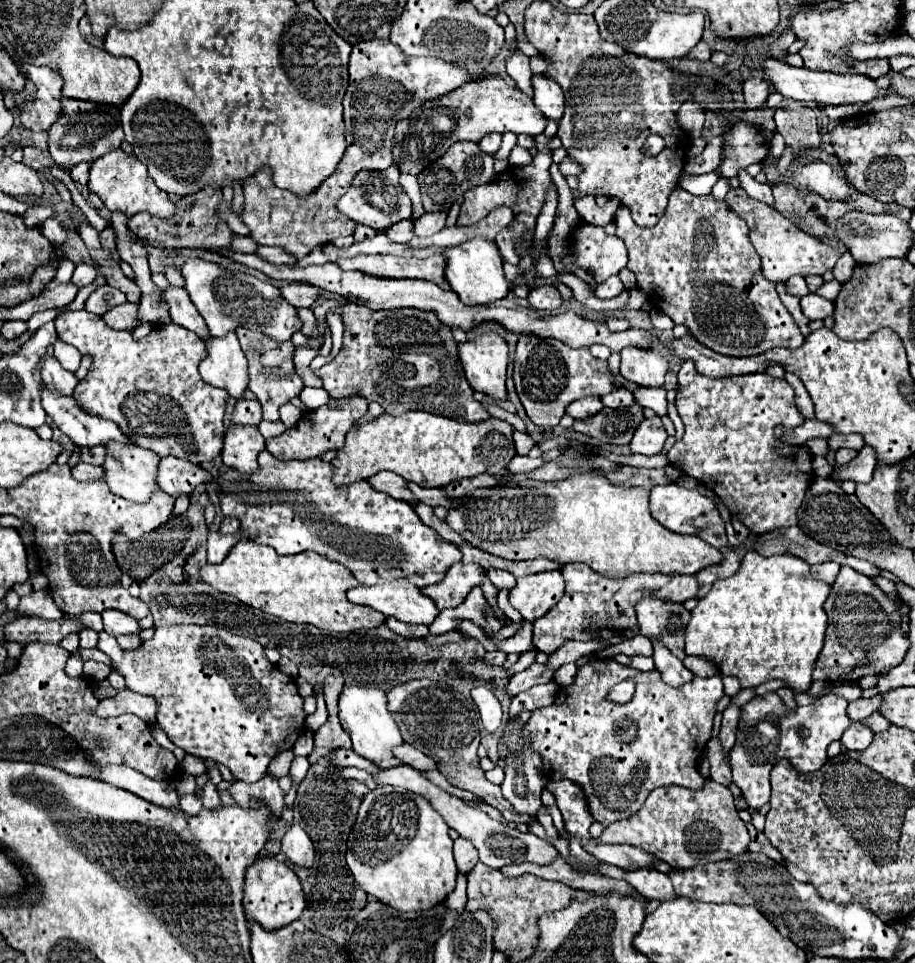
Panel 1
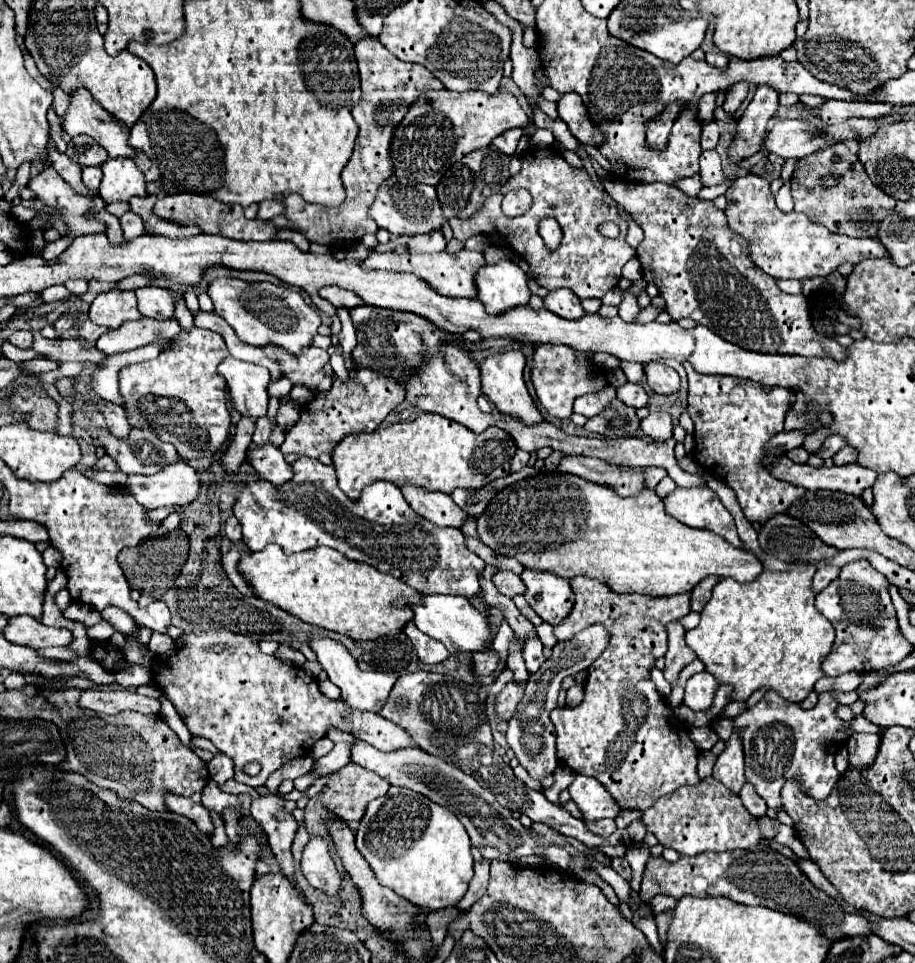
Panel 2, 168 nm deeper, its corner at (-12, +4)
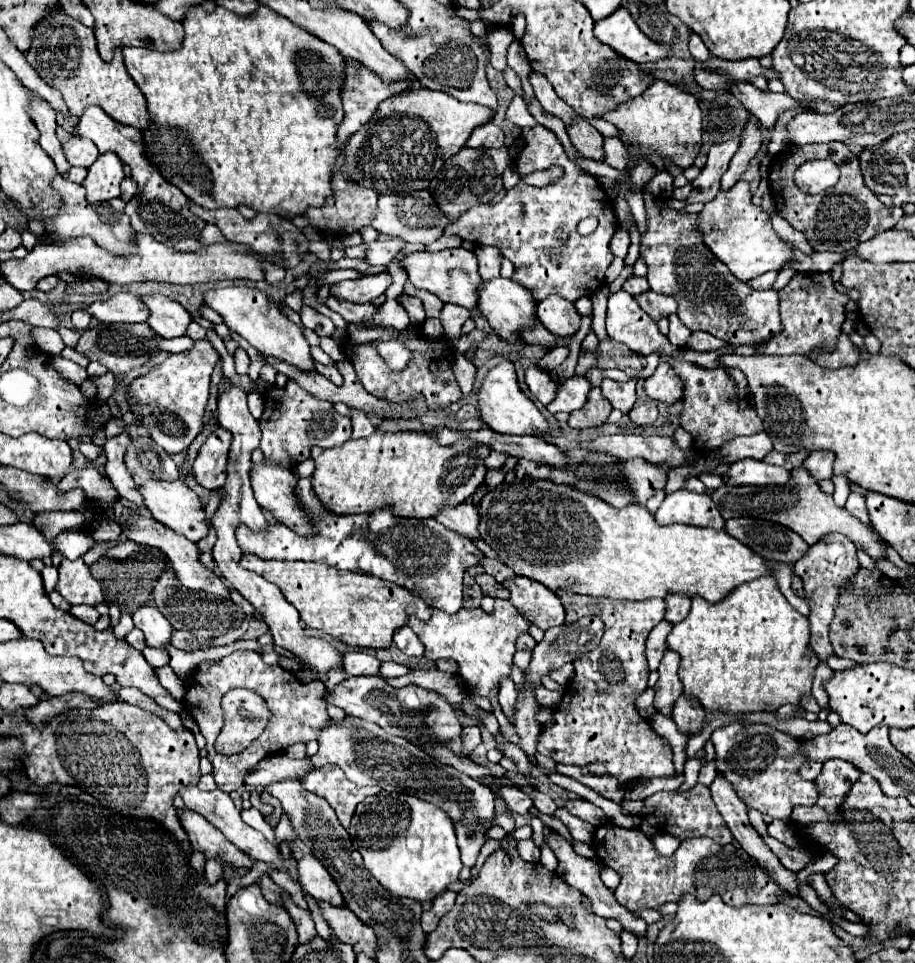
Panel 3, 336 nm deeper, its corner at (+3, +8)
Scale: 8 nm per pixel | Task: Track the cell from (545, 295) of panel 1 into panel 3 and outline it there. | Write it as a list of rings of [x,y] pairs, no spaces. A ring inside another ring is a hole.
[[[558,295],[538,303],[538,319],[554,337],[572,337],[580,329],[580,315],[576,307]]]

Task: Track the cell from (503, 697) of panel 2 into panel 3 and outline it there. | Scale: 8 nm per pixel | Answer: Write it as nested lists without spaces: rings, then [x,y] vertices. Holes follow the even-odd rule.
[[[476,725],[464,727],[462,729],[462,753],[470,755],[478,745],[480,745],[480,729]]]

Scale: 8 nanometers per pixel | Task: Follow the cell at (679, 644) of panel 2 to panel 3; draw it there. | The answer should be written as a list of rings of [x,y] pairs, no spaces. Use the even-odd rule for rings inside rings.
[[[666,649],[662,663],[658,667],[660,679],[656,683],[656,697],[654,697],[654,707],[658,713],[670,717],[672,715],[672,707],[676,703],[676,699],[682,695],[682,683],[678,677],[678,655],[670,649]]]

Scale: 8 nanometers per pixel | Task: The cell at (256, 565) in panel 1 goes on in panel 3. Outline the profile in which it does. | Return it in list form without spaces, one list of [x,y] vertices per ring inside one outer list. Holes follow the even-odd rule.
[[[252,553],[244,555],[240,565],[278,585],[284,599],[298,609],[304,627],[318,629],[352,647],[388,649],[392,645],[392,635],[400,627],[408,625],[410,615],[418,617],[420,621],[428,621],[432,615],[432,607],[418,595],[372,575],[340,571],[336,567],[312,561],[268,561]]]

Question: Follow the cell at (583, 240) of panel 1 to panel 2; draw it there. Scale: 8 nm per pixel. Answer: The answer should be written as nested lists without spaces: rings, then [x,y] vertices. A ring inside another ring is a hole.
[[[529,149],[521,157],[521,171],[517,175],[509,177],[509,181],[497,193],[489,195],[477,213],[467,219],[449,219],[449,225],[453,227],[453,233],[459,241],[465,241],[477,233],[485,233],[489,235],[493,245],[515,249],[531,265],[533,273],[537,275],[537,283],[549,291],[567,287],[581,299],[599,299],[619,283],[623,265],[637,253],[625,241],[627,223],[619,219],[617,203],[603,189],[597,189],[591,179],[579,179],[589,179],[589,175],[585,171],[569,167],[561,155],[553,155],[553,151],[545,149],[539,151],[537,157],[537,149]],[[517,187],[525,187],[531,193],[533,205],[525,215],[507,219],[501,213],[501,199],[507,191]],[[547,217],[557,219],[563,229],[563,241],[557,251],[549,251],[539,235],[539,221]],[[605,221],[613,221],[621,229],[621,235],[617,239],[609,239],[599,233],[599,225]]]

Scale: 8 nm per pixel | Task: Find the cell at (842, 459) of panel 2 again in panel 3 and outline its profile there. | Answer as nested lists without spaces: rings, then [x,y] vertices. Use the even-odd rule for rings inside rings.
[[[814,451],[812,455],[806,457],[806,461],[802,463],[802,467],[812,475],[812,479],[816,483],[820,483],[822,479],[830,479],[832,477],[832,463],[834,463],[834,457],[830,455],[830,451]]]

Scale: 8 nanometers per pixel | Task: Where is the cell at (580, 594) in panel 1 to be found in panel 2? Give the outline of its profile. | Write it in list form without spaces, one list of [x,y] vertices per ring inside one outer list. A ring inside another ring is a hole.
[[[577,575],[575,579],[571,579],[571,587],[573,587],[573,593],[575,593],[575,605],[571,609],[571,613],[567,615],[567,619],[563,619],[559,625],[553,627],[553,633],[555,633],[555,639],[557,641],[567,641],[571,639],[575,633],[583,631],[585,627],[591,627],[591,625],[603,625],[607,631],[609,631],[609,647],[591,663],[591,671],[589,671],[589,677],[587,677],[587,685],[585,685],[585,697],[583,701],[577,705],[577,707],[563,707],[563,709],[553,709],[551,711],[551,723],[555,725],[555,731],[557,731],[557,757],[563,765],[567,765],[571,771],[575,773],[581,773],[581,775],[589,775],[589,777],[595,777],[607,791],[609,795],[615,799],[615,803],[621,807],[621,809],[629,809],[629,811],[645,811],[649,809],[659,797],[675,791],[677,787],[681,785],[695,785],[699,783],[699,775],[697,775],[697,755],[699,755],[699,749],[697,745],[691,741],[689,737],[689,729],[679,723],[679,719],[675,717],[673,709],[667,707],[667,703],[659,697],[659,693],[655,691],[653,683],[649,681],[649,669],[653,667],[655,659],[657,657],[663,657],[665,651],[667,651],[667,631],[663,631],[665,623],[669,621],[677,621],[681,619],[683,615],[689,613],[689,603],[691,603],[691,591],[687,593],[681,593],[681,595],[669,595],[669,597],[653,597],[653,595],[639,595],[639,593],[615,593],[611,591],[605,583],[601,583],[599,579],[593,579],[589,575]]]

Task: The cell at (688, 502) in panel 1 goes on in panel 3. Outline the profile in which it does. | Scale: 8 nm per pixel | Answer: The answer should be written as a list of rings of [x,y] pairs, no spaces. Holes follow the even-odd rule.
[[[680,489],[676,493],[666,495],[654,517],[660,525],[684,523],[696,527],[724,529],[724,519],[710,495],[698,495],[688,489]]]

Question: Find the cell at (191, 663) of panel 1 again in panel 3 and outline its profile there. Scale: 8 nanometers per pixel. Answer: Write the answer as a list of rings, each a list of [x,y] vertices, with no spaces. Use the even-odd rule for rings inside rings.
[[[234,651],[234,653],[226,655],[222,661],[218,661],[214,667],[206,667],[202,663],[200,667],[196,667],[196,671],[190,677],[184,679],[184,687],[186,687],[186,697],[184,697],[186,709],[192,713],[202,735],[206,737],[208,759],[214,765],[212,775],[216,779],[218,789],[222,789],[224,793],[232,793],[238,787],[242,787],[244,775],[252,767],[256,767],[256,763],[260,763],[264,757],[276,755],[294,743],[308,743],[308,741],[316,739],[320,727],[324,727],[324,723],[328,723],[328,719],[330,719],[328,711],[326,711],[326,701],[322,697],[324,683],[320,683],[320,681],[300,683],[292,671],[286,671],[280,665],[266,665],[262,661],[262,657],[254,651]],[[236,687],[246,687],[246,689],[252,689],[258,695],[262,695],[272,711],[272,719],[268,721],[266,731],[246,751],[226,757],[226,755],[216,753],[214,741],[222,729],[220,701],[230,689],[236,689]]]

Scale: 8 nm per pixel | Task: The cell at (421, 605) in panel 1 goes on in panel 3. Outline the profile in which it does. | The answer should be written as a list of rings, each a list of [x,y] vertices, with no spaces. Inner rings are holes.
[[[506,599],[494,601],[494,613],[484,615],[484,627],[464,627],[464,607],[454,615],[434,609],[432,621],[420,623],[416,617],[412,617],[408,625],[424,643],[426,659],[454,659],[458,663],[458,675],[466,683],[466,689],[476,689],[478,695],[486,699],[490,699],[492,693],[500,689],[500,683],[510,677],[512,657],[516,653],[516,639],[530,627],[530,623]]]

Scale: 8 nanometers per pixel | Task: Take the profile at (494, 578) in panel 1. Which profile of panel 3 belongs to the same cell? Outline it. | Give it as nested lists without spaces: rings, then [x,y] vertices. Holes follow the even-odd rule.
[[[482,573],[482,575],[476,575],[476,583],[480,585],[482,593],[488,595],[488,597],[494,597],[494,599],[506,599],[508,597],[508,591],[504,591],[504,587],[500,583],[496,583],[490,575]]]

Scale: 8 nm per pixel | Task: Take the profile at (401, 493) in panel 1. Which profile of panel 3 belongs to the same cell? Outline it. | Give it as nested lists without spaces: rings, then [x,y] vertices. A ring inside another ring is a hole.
[[[460,503],[460,507],[446,507],[446,511],[442,511],[436,517],[436,521],[440,521],[450,531],[454,531],[470,541],[482,539],[478,533],[478,523],[480,523],[478,507],[472,503]]]

